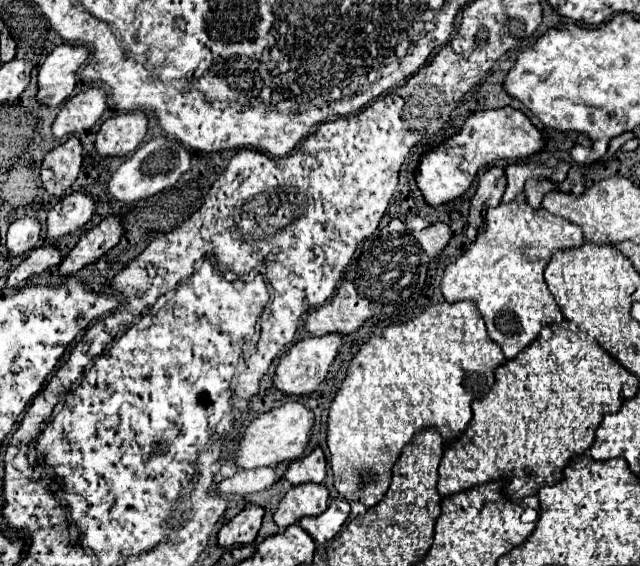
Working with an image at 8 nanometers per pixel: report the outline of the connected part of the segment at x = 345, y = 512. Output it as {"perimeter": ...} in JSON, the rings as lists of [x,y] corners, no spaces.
{"perimeter":[[[336,498],[330,502],[328,510],[320,516],[312,516],[312,518],[304,518],[300,520],[300,528],[304,528],[318,544],[326,544],[328,540],[332,540],[342,524],[346,522],[346,518],[350,516],[350,504],[344,498]]]}

